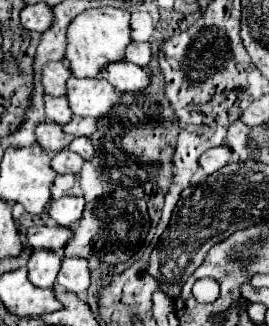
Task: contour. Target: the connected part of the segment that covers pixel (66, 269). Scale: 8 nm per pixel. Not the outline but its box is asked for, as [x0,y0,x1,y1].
[56,258,90,294]

